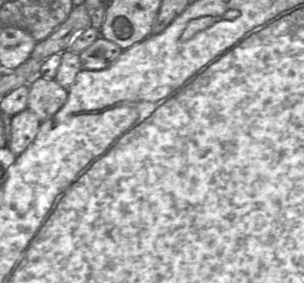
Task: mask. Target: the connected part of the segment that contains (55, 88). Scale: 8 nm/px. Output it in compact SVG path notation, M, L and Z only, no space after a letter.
M40 75L29 82L28 109L37 114L42 121L51 118L68 99L68 90L54 78L44 78Z

